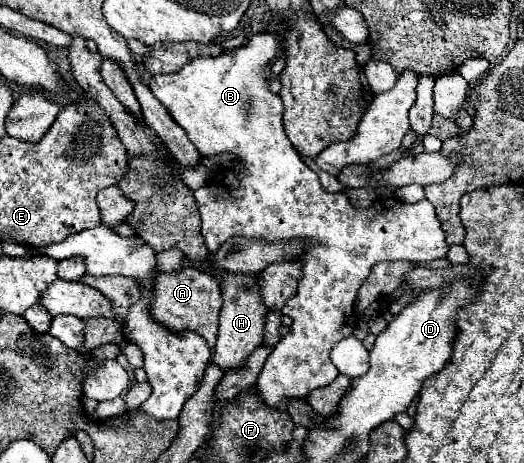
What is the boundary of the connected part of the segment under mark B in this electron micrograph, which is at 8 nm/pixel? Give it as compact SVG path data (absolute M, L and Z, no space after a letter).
M274 18L274 22L270 22L270 26L274 28L274 32L268 30L268 28L264 28L264 30L260 30L256 36L252 36L242 48L224 52L224 54L220 54L218 58L194 58L192 62L188 62L188 64L186 64L180 72L176 72L176 74L156 74L156 76L152 76L148 88L150 88L150 92L156 96L156 100L158 100L162 106L168 108L172 120L176 120L176 124L180 124L180 128L186 132L186 136L188 136L190 142L198 148L198 152L202 154L202 157L214 156L214 154L220 154L220 152L230 152L230 154L234 154L235 161L241 164L241 169L239 171L232 168L230 171L217 173L207 185L205 184L194 192L194 198L196 198L196 204L198 204L198 210L200 210L200 216L202 216L202 236L204 236L204 242L206 242L206 246L208 246L210 252L216 252L216 250L222 246L222 242L226 242L226 240L232 238L232 236L264 238L264 240L270 240L270 242L272 242L272 240L298 238L298 236L310 240L310 244L306 246L304 254L298 258L300 262L304 262L304 268L302 268L302 274L304 274L304 276L302 276L302 280L300 280L300 284L298 284L298 292L296 292L296 296L292 296L292 298L286 302L286 306L284 306L284 310L282 310L286 316L290 316L290 318L294 320L292 332L286 334L286 336L274 346L274 350L272 350L272 354L268 356L266 366L264 366L264 370L262 370L258 382L253 385L254 388L260 392L260 395L264 398L264 402L266 402L268 406L277 408L284 398L308 396L312 390L316 390L316 388L320 388L320 386L328 386L328 384L340 374L340 372L336 370L336 366L332 364L332 360L330 360L330 350L332 350L332 346L334 346L336 342L340 342L342 338L346 338L354 332L354 326L356 326L354 300L356 300L356 294L358 294L360 286L362 286L364 280L370 276L374 264L378 264L378 262L382 262L382 260L408 260L408 262L414 262L414 264L424 264L424 262L428 264L428 262L432 262L432 260L446 258L450 246L448 246L446 240L444 240L444 232L442 232L442 228L440 228L440 220L436 218L436 212L434 212L434 208L432 208L432 204L430 204L428 200L420 200L420 202L416 202L416 204L406 204L406 202L400 202L400 200L396 200L396 198L382 198L382 200L374 202L370 208L356 210L356 208L352 208L352 204L348 202L348 198L346 198L342 192L338 192L338 194L328 194L328 192L320 186L318 174L316 174L314 170L310 170L310 168L300 160L296 148L292 146L292 142L288 140L288 136L286 136L286 132L284 132L284 128L282 128L282 100L280 100L280 96L268 92L268 80L266 80L266 76L264 76L264 66L266 66L268 62L272 62L272 58L276 56L276 52L278 52L278 38L280 38L280 34L282 34L282 24L276 22L276 18Z

